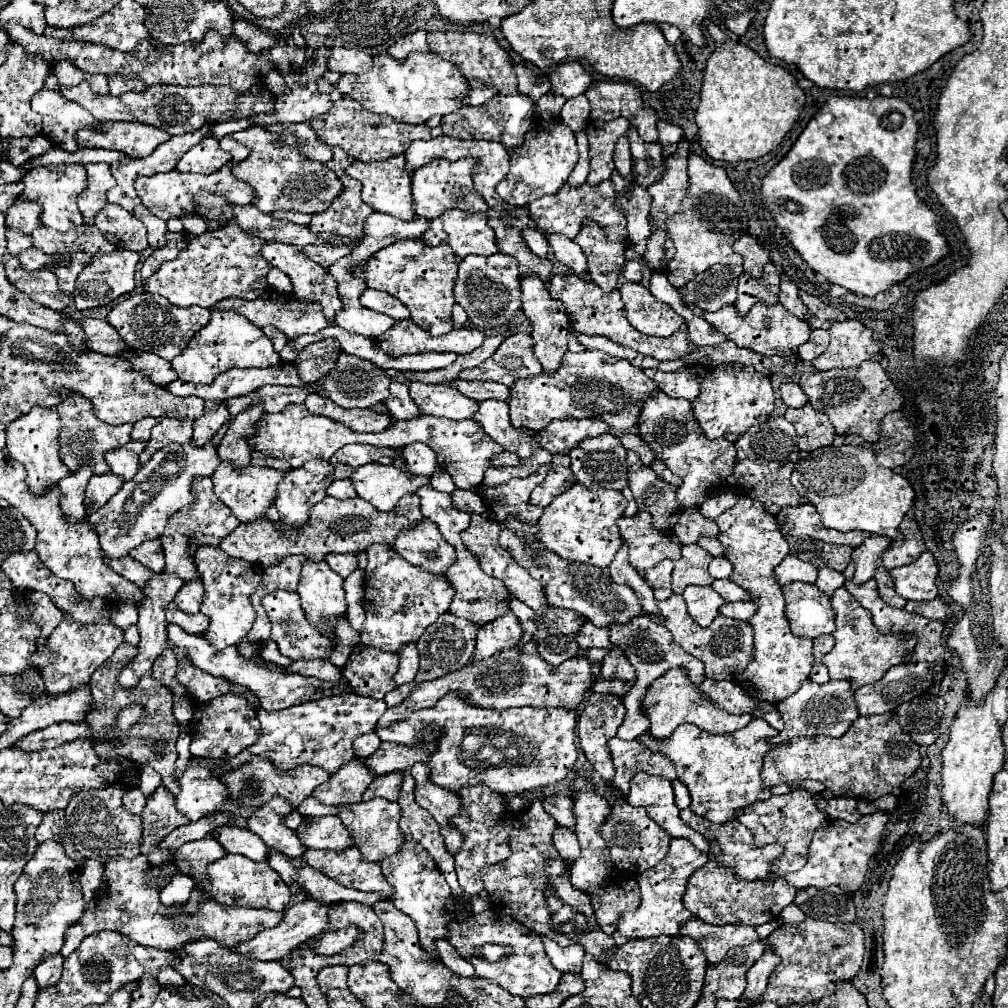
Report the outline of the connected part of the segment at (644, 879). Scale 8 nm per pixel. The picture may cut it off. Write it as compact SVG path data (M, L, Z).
M674 838L670 842L670 850L668 850L666 858L662 862L658 862L658 866L638 874L636 882L640 886L640 898L642 898L640 904L644 908L622 914L622 918L618 920L618 932L626 938L654 938L654 936L662 936L662 934L678 936L682 924L686 924L690 918L694 918L694 914L690 914L682 906L682 894L686 890L686 882L688 882L690 874L694 870L698 870L700 866L704 866L708 860L710 860L710 856L696 850L694 846L690 846L688 840Z

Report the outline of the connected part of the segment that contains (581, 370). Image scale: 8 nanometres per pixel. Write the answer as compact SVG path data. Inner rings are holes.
M566 352L562 358L560 368L554 374L546 374L542 372L540 376L532 376L532 378L524 378L520 382L516 382L510 388L510 420L512 426L520 428L530 428L530 430L542 430L550 420L562 420L562 418L602 418L602 422L606 422L612 430L616 432L626 432L638 426L638 418L642 412L642 402L652 396L652 392L658 390L658 384L654 380L650 380L640 368L632 366L626 360L616 360L604 352L580 352L580 354L572 354Z

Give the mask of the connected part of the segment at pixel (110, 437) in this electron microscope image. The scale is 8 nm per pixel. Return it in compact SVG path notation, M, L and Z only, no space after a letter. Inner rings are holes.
M80 396L64 398L64 404L58 406L56 412L60 414L60 420L62 420L62 428L58 434L60 458L68 466L68 470L74 472L74 470L80 470L82 466L88 466L88 468L92 468L94 474L108 474L110 468L106 466L104 454L108 450L116 450L118 446L124 446L126 442L130 442L132 424L106 426L106 422L102 422L94 416L90 402L86 398L80 398Z

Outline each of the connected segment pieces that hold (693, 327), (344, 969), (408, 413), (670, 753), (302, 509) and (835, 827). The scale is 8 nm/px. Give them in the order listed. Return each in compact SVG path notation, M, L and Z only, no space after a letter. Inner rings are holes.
M694 316L686 326L688 326L688 342L696 348L708 346L708 344L718 346L720 342L726 340L726 336L714 330L714 326L710 326L702 316Z
M326 966L324 970L320 970L316 978L322 994L326 994L332 988L346 988L346 974L348 974L348 966Z
M392 372L392 382L390 382L390 396L386 398L386 408L392 412L394 420L410 420L422 416L418 406L414 406L412 398L408 396L408 386L410 382L406 380L404 372Z
M754 718L746 728L730 734L708 734L694 724L682 724L666 740L656 740L650 732L646 732L638 736L638 742L654 752L666 754L674 762L678 780L688 788L692 796L690 810L694 814L722 824L726 820L734 820L738 810L744 806L750 806L756 800L766 800L770 796L770 790L762 786L760 766L764 754L770 748L768 738L776 734L778 730L768 722Z
M312 460L298 470L290 470L278 484L276 508L280 512L280 520L292 530L306 526L310 510L326 498L326 486L332 482L332 464L322 460Z
M874 812L868 816L862 816L862 820L850 824L844 820L824 820L820 828L816 830L812 844L810 844L810 856L802 870L788 872L784 878L794 888L828 888L832 884L840 886L846 892L856 892L864 880L864 874L868 870L868 864L872 856L878 850L880 838L884 834L886 814Z

